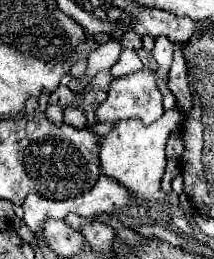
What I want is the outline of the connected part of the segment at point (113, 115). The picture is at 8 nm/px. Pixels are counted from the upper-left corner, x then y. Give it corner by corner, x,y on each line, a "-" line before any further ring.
149,67
111,81
107,93
109,97
95,113
99,123
117,123
121,119
141,119
143,123
153,123
163,115
163,97
157,89
157,73

